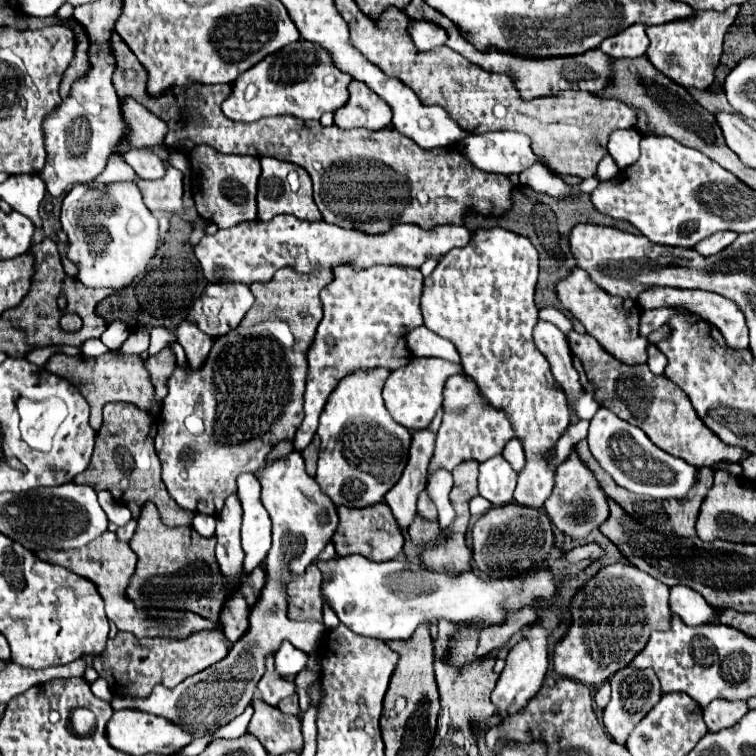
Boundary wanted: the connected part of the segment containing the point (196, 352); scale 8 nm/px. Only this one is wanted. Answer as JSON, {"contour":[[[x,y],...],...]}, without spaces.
{"contour":[[[188,321],[178,325],[178,343],[184,347],[188,365],[192,365],[192,369],[200,369],[212,349],[212,339],[204,335],[204,331],[196,329],[196,325],[188,325]]]}

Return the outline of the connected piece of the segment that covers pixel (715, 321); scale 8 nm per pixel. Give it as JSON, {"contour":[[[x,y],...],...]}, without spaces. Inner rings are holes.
{"contour":[[[652,287],[652,289],[646,289],[644,293],[640,293],[638,297],[638,305],[642,309],[658,309],[658,307],[684,307],[696,315],[700,315],[702,319],[710,321],[712,325],[716,325],[724,339],[728,341],[728,345],[732,345],[734,349],[746,349],[748,347],[748,325],[746,325],[746,319],[744,319],[744,313],[740,311],[740,307],[722,297],[722,295],[716,295],[716,293],[708,293],[708,291],[702,291],[702,289],[674,289],[674,287]]]}

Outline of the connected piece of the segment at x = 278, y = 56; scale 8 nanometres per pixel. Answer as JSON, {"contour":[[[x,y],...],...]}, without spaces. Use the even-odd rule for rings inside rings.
{"contour":[[[298,41],[298,43],[286,45],[284,49],[264,57],[260,63],[256,63],[248,71],[240,73],[238,79],[232,83],[230,95],[222,103],[222,113],[232,121],[248,121],[248,123],[258,121],[262,117],[270,117],[270,115],[292,115],[292,117],[298,117],[304,121],[320,119],[322,113],[334,111],[340,105],[344,105],[344,101],[348,101],[348,81],[350,79],[352,77],[348,77],[346,73],[336,69],[332,65],[332,61],[328,61],[328,53],[324,53],[324,49],[320,49],[318,45],[312,45],[310,41]]]}

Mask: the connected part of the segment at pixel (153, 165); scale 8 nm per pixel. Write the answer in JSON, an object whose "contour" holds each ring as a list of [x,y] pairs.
{"contour":[[[132,149],[124,159],[140,179],[160,179],[166,173],[166,163],[156,153],[138,153],[138,149]]]}

